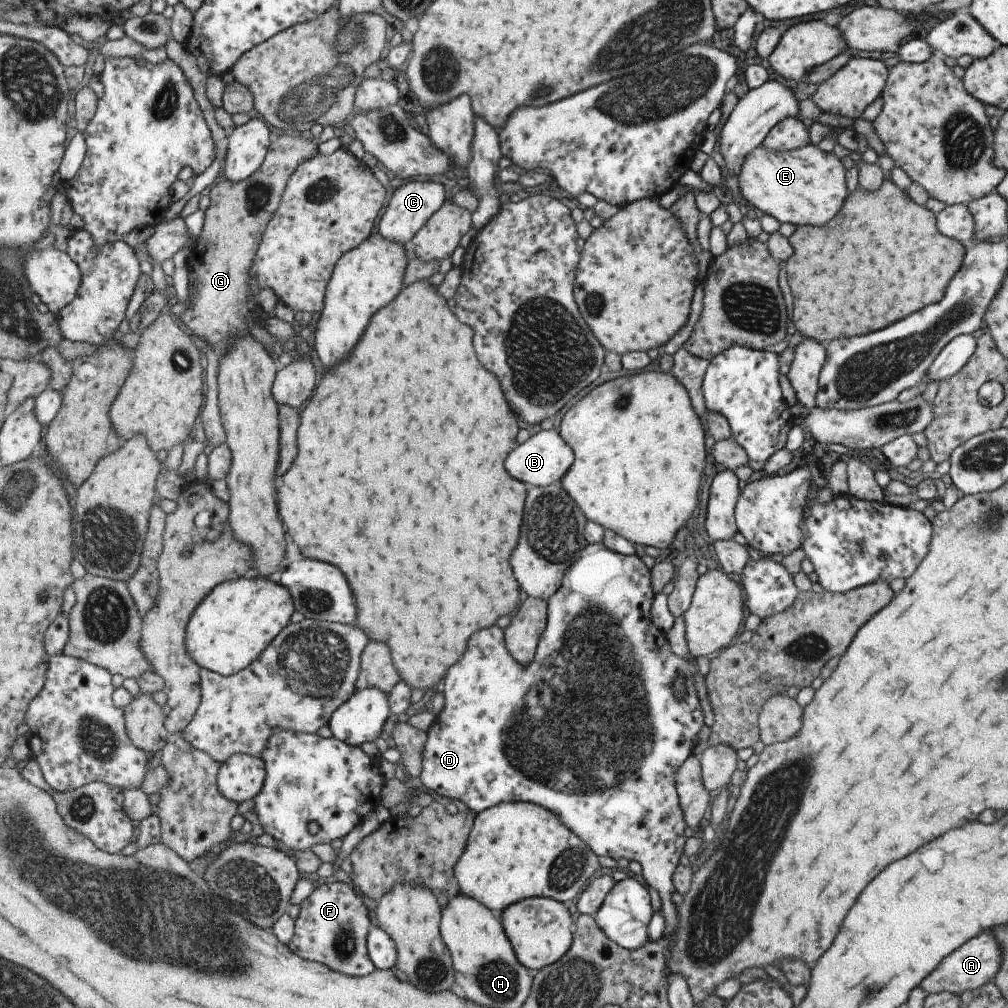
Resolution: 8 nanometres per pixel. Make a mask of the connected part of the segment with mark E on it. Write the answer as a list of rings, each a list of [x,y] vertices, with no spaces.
[[[809,144],[790,151],[774,151],[761,145],[743,157],[738,168],[737,188],[748,205],[772,216],[780,224],[817,226],[831,220],[841,208],[847,190],[839,159]]]

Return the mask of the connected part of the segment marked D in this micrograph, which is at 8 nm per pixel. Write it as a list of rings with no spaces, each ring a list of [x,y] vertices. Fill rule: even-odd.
[[[602,542],[586,543],[579,556],[563,573],[559,588],[546,600],[546,623],[538,638],[531,662],[520,665],[509,654],[499,626],[489,626],[489,628],[481,628],[479,632],[473,632],[473,636],[467,640],[467,648],[463,656],[445,671],[442,691],[444,705],[426,730],[426,739],[422,746],[422,767],[418,777],[423,790],[427,792],[431,790],[450,800],[459,800],[476,813],[505,801],[525,801],[538,804],[546,808],[546,811],[557,813],[561,822],[571,832],[580,836],[586,842],[586,848],[589,847],[591,852],[597,856],[609,856],[615,860],[625,858],[628,861],[638,862],[647,886],[656,890],[660,898],[664,931],[658,942],[664,948],[665,966],[667,966],[670,947],[674,943],[674,936],[680,922],[676,906],[671,901],[671,894],[675,891],[672,876],[683,854],[683,843],[686,839],[683,835],[686,824],[674,784],[677,770],[692,754],[694,738],[703,726],[703,714],[693,685],[693,676],[697,672],[696,657],[682,658],[675,655],[669,649],[664,632],[657,629],[649,619],[649,607],[655,595],[650,578],[650,570],[643,565],[635,553],[622,555],[609,550]],[[677,673],[683,673],[685,679],[686,695],[682,701],[676,701],[672,695],[672,680]]]

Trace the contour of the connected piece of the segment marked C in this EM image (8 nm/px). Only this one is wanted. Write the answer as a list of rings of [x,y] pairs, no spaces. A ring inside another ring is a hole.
[[[413,178],[405,182],[395,183],[395,189],[385,212],[382,212],[381,222],[378,224],[378,231],[387,240],[397,241],[402,245],[409,242],[412,236],[423,226],[423,223],[443,204],[445,190],[441,184],[435,182],[419,182]]]

